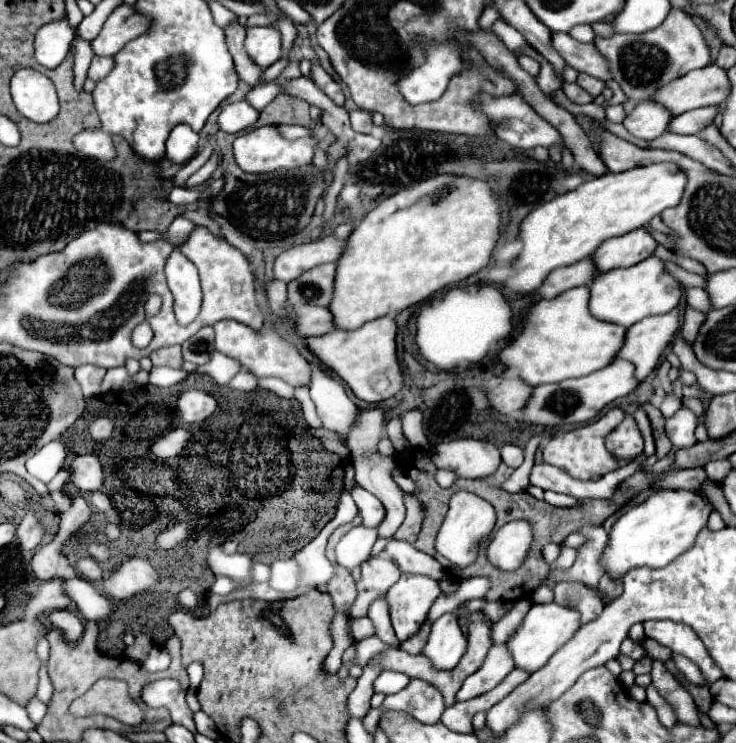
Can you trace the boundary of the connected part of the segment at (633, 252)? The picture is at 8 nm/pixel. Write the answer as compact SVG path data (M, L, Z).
M645 228L633 230L629 234L623 234L621 238L609 238L605 240L597 252L593 254L591 262L595 266L595 276L615 268L633 266L645 258L649 258L655 250L655 240Z

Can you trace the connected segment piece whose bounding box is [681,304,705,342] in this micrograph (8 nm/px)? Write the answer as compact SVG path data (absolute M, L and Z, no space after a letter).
M687 304L683 312L683 328L681 328L685 332L685 338L693 342L693 336L697 336L697 328L703 324L703 320L705 320L705 314Z

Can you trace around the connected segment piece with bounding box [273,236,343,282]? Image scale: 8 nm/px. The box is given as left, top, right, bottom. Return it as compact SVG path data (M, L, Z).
M325 236L323 240L317 240L317 242L293 246L275 258L275 264L273 264L275 278L283 282L295 280L301 272L317 264L337 262L337 256L341 256L341 252L343 252L343 242L335 240L335 236Z

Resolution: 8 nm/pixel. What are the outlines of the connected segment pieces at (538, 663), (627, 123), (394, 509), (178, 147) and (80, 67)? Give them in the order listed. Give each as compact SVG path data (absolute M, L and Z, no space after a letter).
M555 602L551 604L533 604L531 610L527 612L527 616L521 622L521 628L517 628L511 638L507 640L507 650L513 656L513 664L515 668L521 668L529 674L537 672L541 666L545 666L549 662L549 658L557 652L557 648L561 648L561 644L565 644L567 640L573 638L573 634L577 632L577 628L581 626L577 612L563 608Z
M639 102L631 114L623 120L623 126L629 134L635 138L641 136L643 140L655 140L661 136L671 120L671 114L661 106L653 102Z
M373 452L373 454L351 456L351 464L355 466L355 482L383 500L387 516L385 522L379 526L379 536L391 538L405 518L403 492L391 478L393 468L397 466L395 458Z
M179 124L177 128L173 128L173 132L169 134L167 140L167 150L165 150L165 158L171 164L187 164L195 154L197 154L197 142L199 142L199 134L193 132L189 126Z
M79 42L77 44L77 54L75 54L75 66L73 66L73 72L75 72L75 90L83 88L85 74L87 74L91 58L93 58L93 52L89 48L89 42Z

